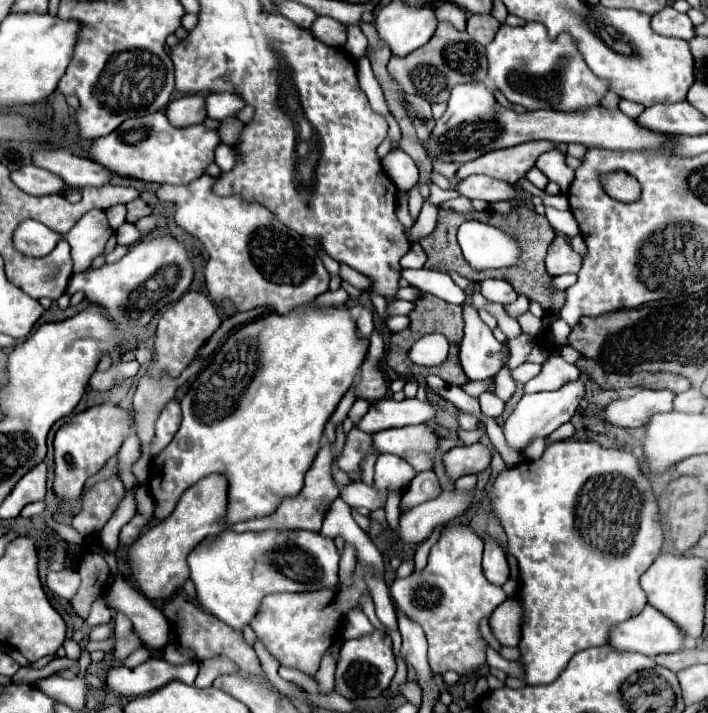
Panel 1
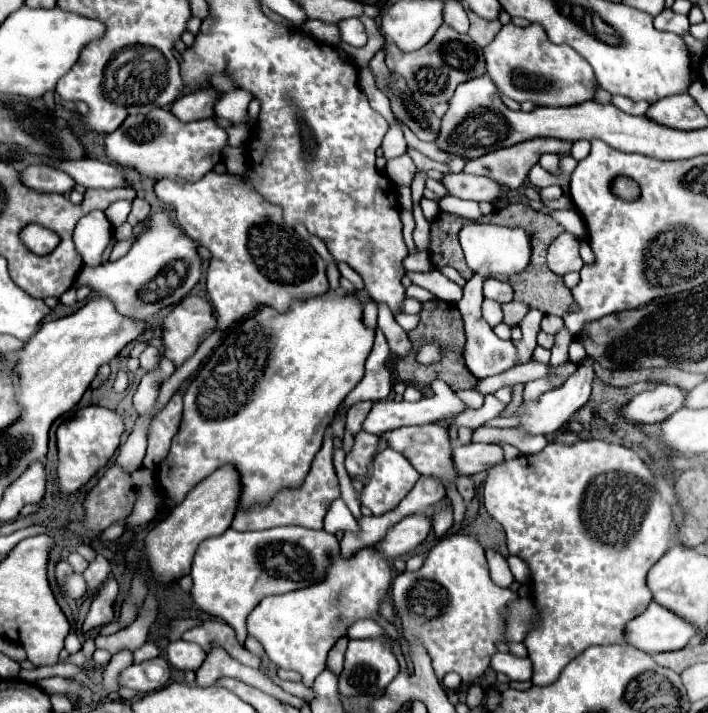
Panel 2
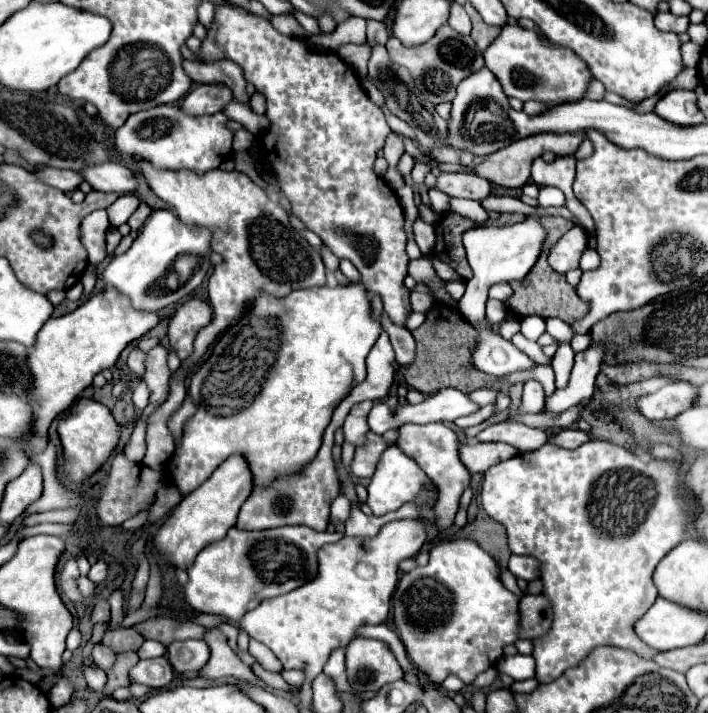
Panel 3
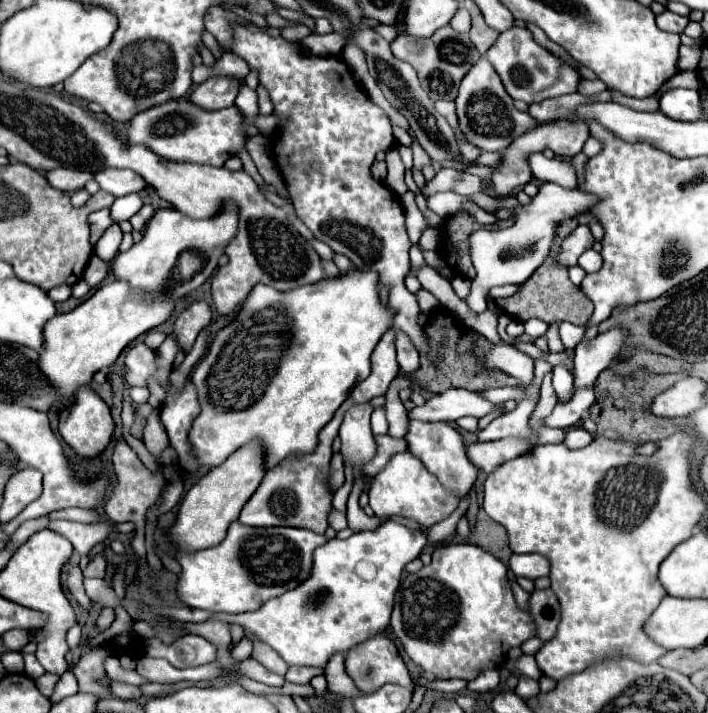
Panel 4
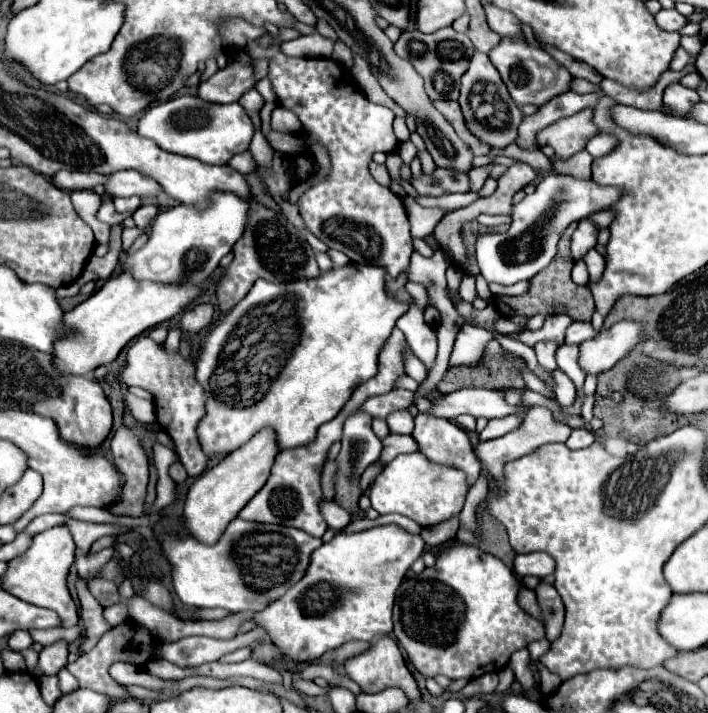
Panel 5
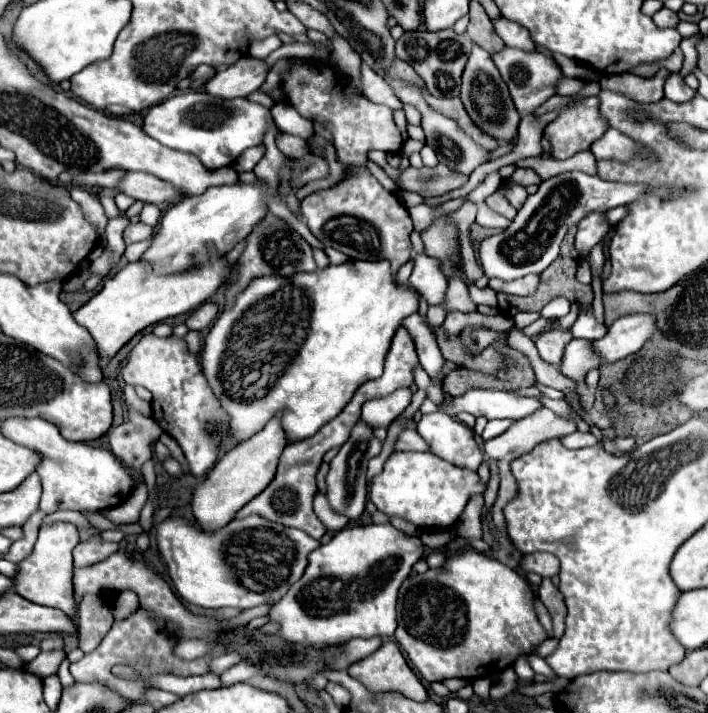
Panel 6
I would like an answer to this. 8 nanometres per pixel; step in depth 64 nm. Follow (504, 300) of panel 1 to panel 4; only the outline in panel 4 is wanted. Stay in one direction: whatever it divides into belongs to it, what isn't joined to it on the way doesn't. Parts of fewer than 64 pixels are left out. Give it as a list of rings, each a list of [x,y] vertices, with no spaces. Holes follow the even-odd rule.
[[[496,286],[496,288],[490,288],[490,296],[492,296],[492,300],[508,298],[508,296],[516,294],[518,290],[520,290],[520,286]]]

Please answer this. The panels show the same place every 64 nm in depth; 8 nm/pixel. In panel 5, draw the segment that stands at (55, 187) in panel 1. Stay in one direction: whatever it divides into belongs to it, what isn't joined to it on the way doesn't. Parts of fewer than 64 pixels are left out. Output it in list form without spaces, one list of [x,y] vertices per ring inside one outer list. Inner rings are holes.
[[[60,170],[52,182],[62,188],[62,190],[86,190],[86,188],[94,188],[96,184],[104,184],[104,180],[108,180],[108,176],[104,174],[96,174],[96,172],[68,172],[68,170]]]

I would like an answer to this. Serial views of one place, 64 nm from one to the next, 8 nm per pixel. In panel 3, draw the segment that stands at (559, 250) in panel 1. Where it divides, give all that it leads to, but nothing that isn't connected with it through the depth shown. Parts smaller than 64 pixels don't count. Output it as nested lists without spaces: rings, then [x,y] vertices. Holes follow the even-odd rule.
[[[574,226],[570,232],[566,232],[560,242],[552,248],[548,262],[556,272],[568,272],[578,268],[578,260],[582,252],[588,248],[588,234],[582,226]]]

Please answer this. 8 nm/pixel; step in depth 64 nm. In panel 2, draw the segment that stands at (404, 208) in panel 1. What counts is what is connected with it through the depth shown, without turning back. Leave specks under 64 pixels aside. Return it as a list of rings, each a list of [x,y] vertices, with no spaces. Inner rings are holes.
[[[403,209],[400,211],[400,219],[402,220],[403,224],[403,237],[406,246],[408,246],[408,252],[410,252],[410,254],[414,254],[414,252],[416,252],[416,244],[414,244],[412,235],[415,228],[413,214],[410,211]]]

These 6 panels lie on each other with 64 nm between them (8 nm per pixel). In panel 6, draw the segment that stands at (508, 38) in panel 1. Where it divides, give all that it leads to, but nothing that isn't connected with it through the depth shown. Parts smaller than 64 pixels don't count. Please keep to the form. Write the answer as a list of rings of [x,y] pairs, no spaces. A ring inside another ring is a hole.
[[[504,48],[502,52],[494,54],[492,58],[494,58],[494,64],[500,70],[504,82],[508,84],[516,110],[522,116],[534,114],[534,110],[538,106],[542,106],[550,96],[556,94],[556,82],[562,78],[562,70],[558,68],[558,64],[552,58],[544,56],[542,52],[524,52],[518,48]]]

